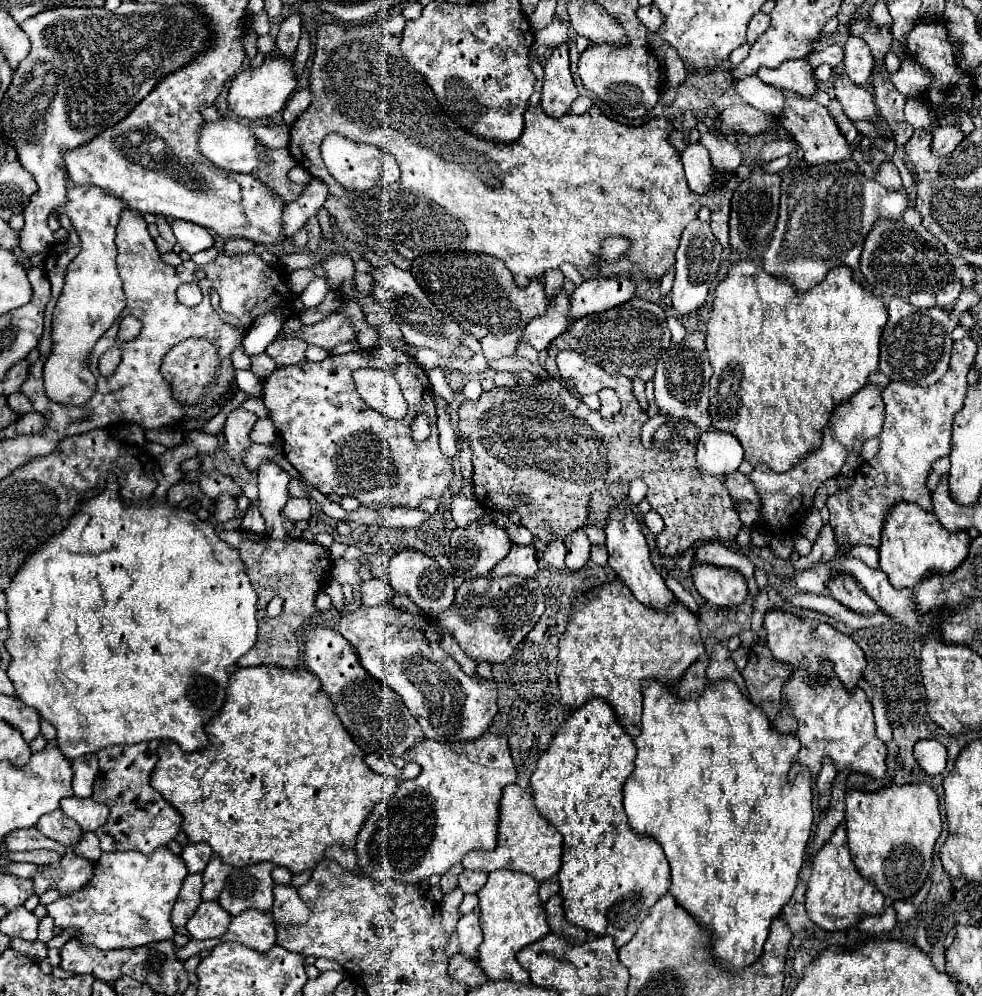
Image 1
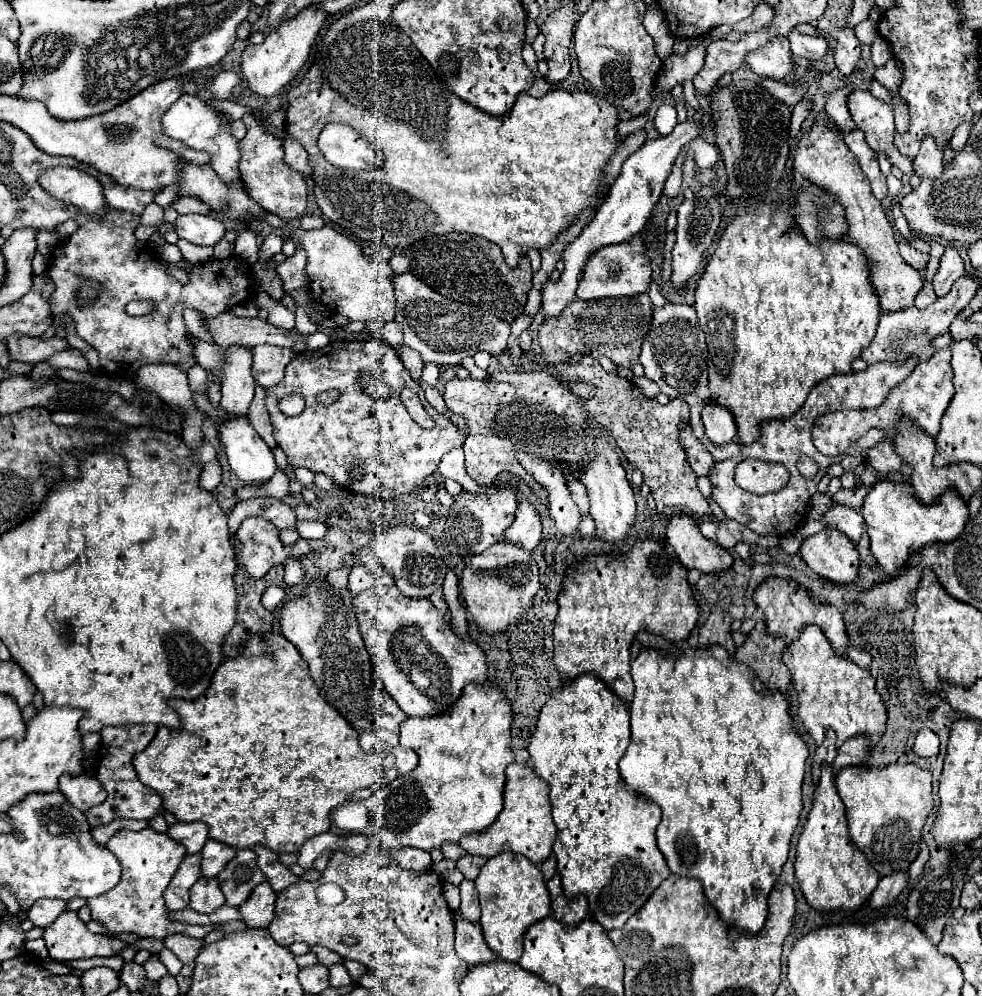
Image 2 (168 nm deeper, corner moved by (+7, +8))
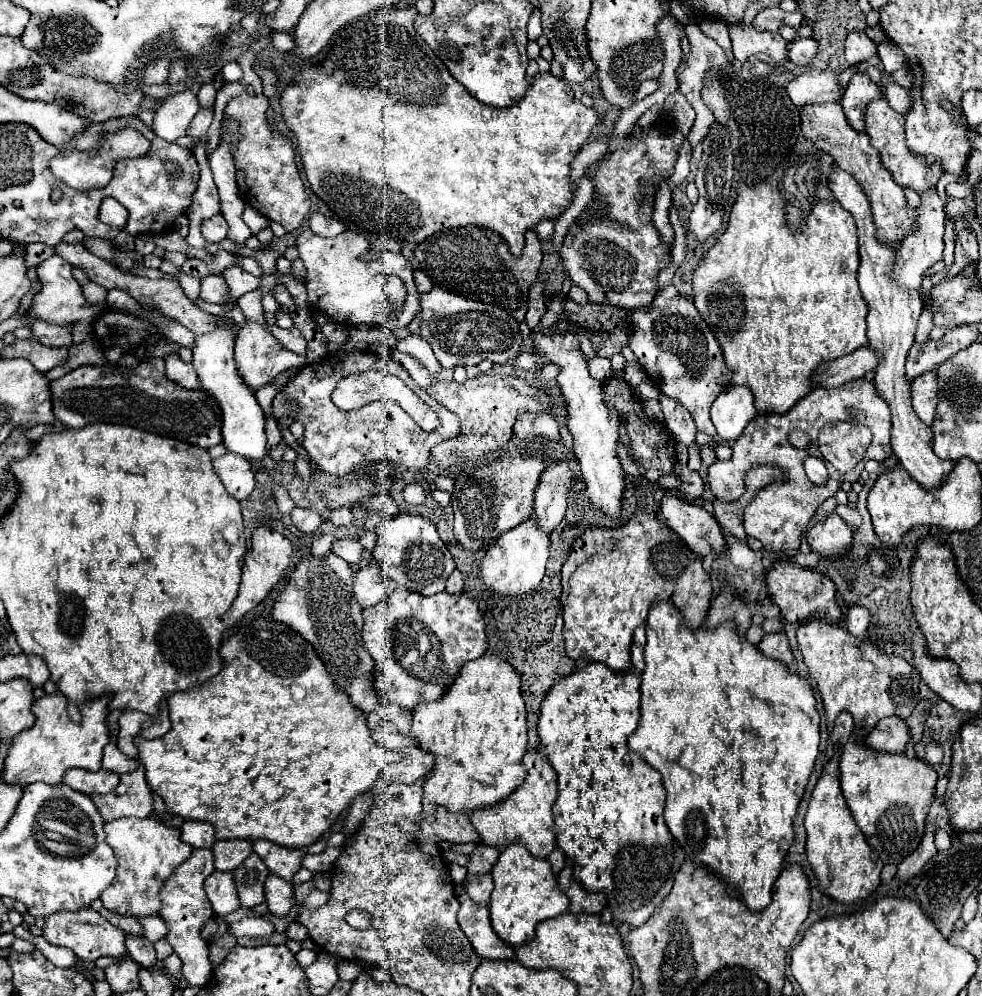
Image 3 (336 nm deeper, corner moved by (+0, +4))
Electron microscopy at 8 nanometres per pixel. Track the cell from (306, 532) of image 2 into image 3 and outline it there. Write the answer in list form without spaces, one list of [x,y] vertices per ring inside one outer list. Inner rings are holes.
[[[298,506],[290,512],[290,518],[292,518],[292,524],[294,524],[298,530],[306,532],[306,534],[318,534],[318,532],[320,532],[320,524],[324,522],[324,518],[322,518],[320,514],[316,514],[316,512],[312,512],[312,510],[298,508]]]

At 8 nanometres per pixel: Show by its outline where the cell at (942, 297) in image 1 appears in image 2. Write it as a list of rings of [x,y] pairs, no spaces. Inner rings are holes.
[[[947,248],[945,254],[941,256],[941,264],[933,278],[933,286],[935,286],[935,290],[951,290],[953,282],[963,274],[965,274],[963,258],[959,256],[959,252],[955,248]]]

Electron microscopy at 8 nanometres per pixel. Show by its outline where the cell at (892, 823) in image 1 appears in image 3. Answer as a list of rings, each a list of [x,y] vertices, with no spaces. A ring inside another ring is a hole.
[[[852,736],[846,742],[844,754],[840,758],[840,786],[856,824],[864,832],[870,848],[878,852],[884,864],[900,864],[904,856],[910,854],[922,840],[924,820],[932,804],[932,794],[936,792],[936,780],[938,780],[936,770],[924,760],[910,758],[904,752],[896,752],[896,754],[878,752],[874,748],[868,748],[864,742],[856,740],[856,736]]]

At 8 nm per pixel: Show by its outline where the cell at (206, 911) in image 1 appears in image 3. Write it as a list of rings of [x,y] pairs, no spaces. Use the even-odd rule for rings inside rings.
[[[214,870],[206,878],[204,886],[206,886],[208,900],[212,902],[212,908],[218,916],[226,916],[226,914],[240,908],[240,900],[236,896],[236,884],[234,884],[234,874],[232,872]]]

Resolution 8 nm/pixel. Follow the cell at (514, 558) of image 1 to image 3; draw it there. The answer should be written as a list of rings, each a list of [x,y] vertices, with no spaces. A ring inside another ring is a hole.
[[[568,460],[550,464],[542,472],[542,480],[534,496],[534,514],[538,516],[538,526],[552,532],[566,514],[568,494],[574,488],[578,476]]]

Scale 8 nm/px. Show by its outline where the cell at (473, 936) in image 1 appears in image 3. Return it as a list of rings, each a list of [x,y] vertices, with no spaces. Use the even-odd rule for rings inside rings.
[[[474,874],[466,876],[466,894],[478,904],[488,904],[490,894],[494,890],[492,874]]]

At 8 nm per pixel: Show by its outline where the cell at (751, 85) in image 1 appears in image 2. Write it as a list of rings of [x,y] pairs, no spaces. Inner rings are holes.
[[[765,78],[765,80],[761,82],[761,86],[763,86],[773,98],[777,98],[779,102],[783,102],[785,106],[795,106],[795,104],[803,98],[803,94],[805,94],[805,86],[785,84],[785,82],[781,82],[781,80],[769,80],[769,78]]]

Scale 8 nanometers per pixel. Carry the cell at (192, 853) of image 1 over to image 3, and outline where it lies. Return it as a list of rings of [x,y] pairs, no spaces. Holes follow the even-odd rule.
[[[184,822],[182,842],[192,848],[212,848],[214,840],[214,826],[210,822]]]

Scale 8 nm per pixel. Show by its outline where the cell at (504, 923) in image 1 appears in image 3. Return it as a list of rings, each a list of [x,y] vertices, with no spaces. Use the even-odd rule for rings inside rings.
[[[510,844],[500,852],[498,862],[492,868],[494,890],[490,896],[490,920],[498,936],[516,946],[522,946],[534,938],[534,928],[546,918],[568,912],[570,900],[558,888],[558,878],[552,872],[552,864],[546,858],[532,856],[522,844]]]

